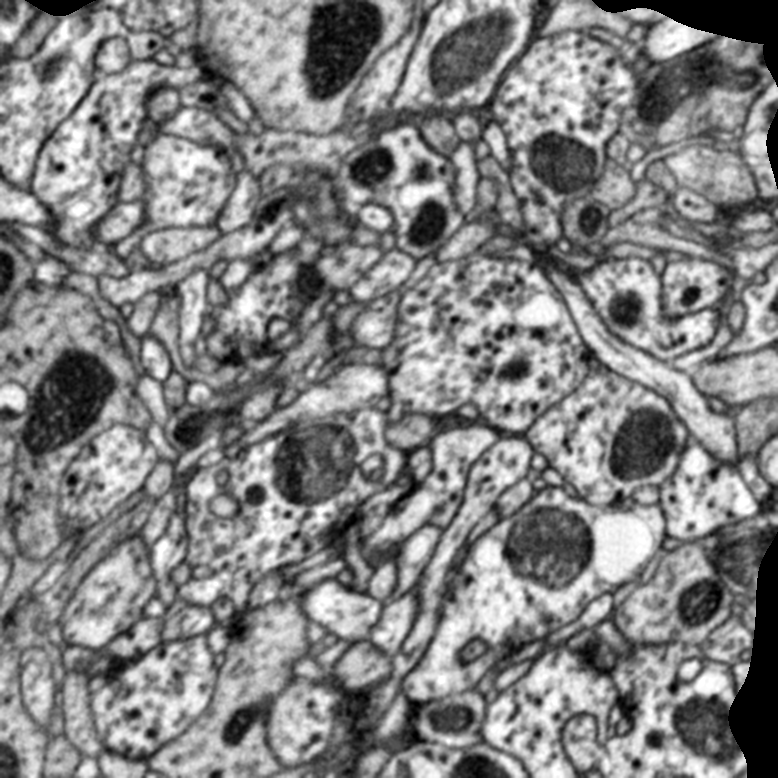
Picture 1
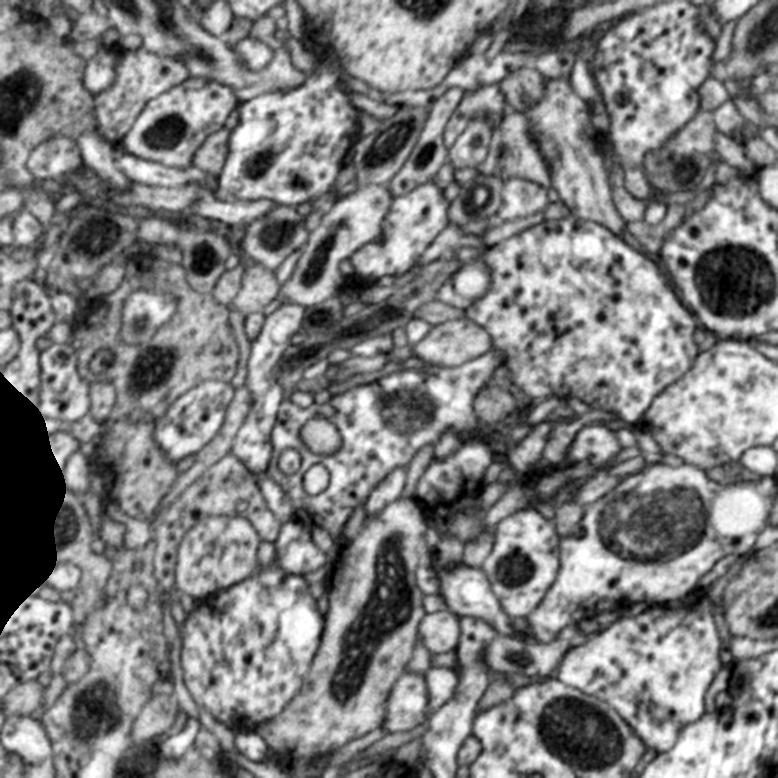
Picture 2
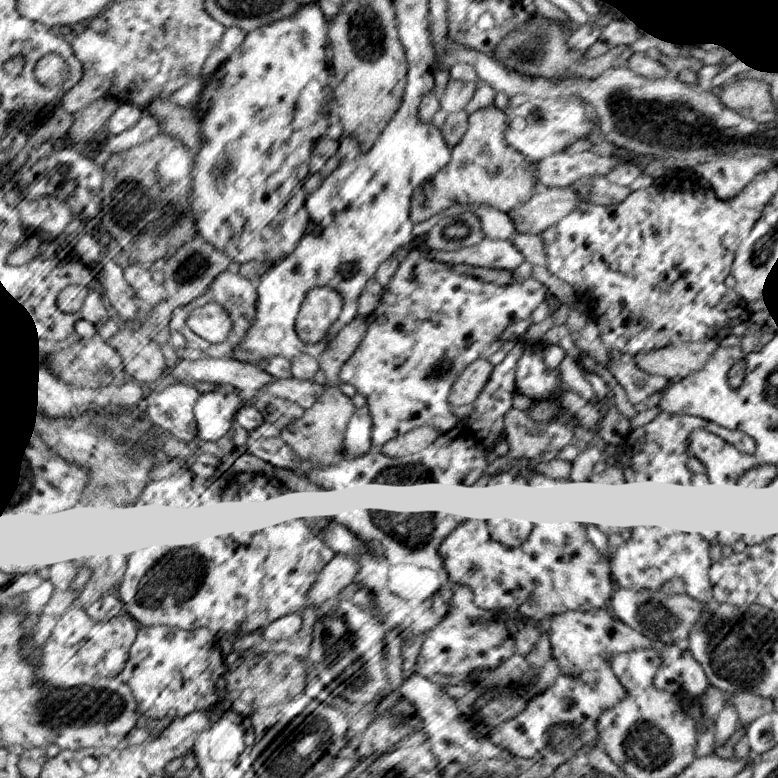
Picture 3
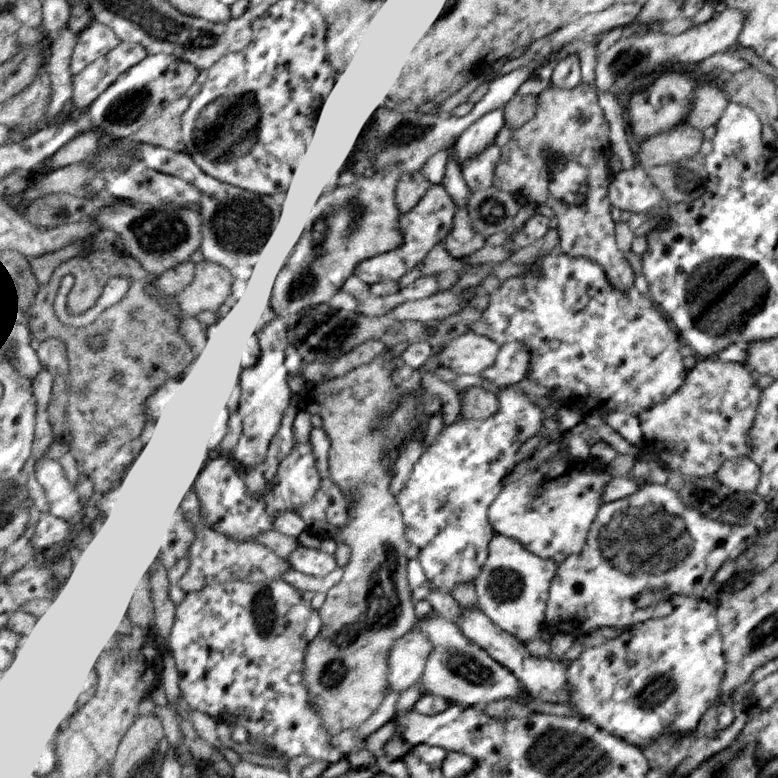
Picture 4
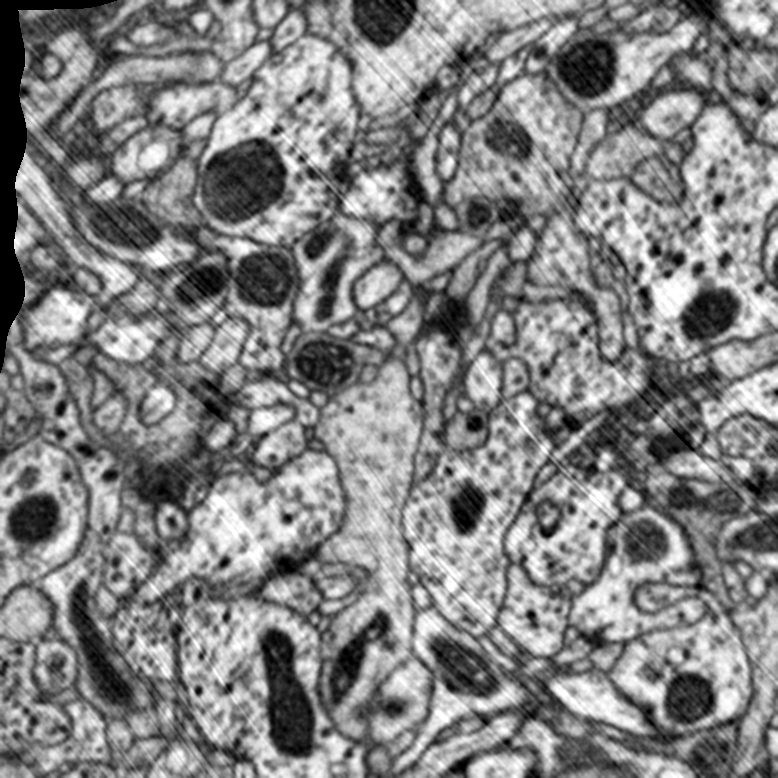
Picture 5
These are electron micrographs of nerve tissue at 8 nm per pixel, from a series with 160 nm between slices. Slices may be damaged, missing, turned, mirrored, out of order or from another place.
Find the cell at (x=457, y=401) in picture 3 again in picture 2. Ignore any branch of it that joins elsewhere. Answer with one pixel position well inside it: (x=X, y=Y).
(x=459, y=342)

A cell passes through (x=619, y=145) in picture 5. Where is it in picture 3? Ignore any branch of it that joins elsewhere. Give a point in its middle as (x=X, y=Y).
(x=548, y=205)

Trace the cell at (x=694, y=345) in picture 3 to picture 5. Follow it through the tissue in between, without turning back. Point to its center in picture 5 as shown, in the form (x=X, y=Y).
(x=736, y=359)

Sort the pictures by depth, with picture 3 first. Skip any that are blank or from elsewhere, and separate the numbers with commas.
3, 5, 4, 2, 1

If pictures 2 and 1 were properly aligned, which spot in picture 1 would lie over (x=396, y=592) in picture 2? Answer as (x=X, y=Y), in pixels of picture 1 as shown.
(x=300, y=636)

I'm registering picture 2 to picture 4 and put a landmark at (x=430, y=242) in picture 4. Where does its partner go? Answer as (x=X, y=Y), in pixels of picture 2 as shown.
(x=432, y=227)

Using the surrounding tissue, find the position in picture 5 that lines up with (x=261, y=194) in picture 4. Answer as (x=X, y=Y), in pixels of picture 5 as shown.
(x=275, y=243)

